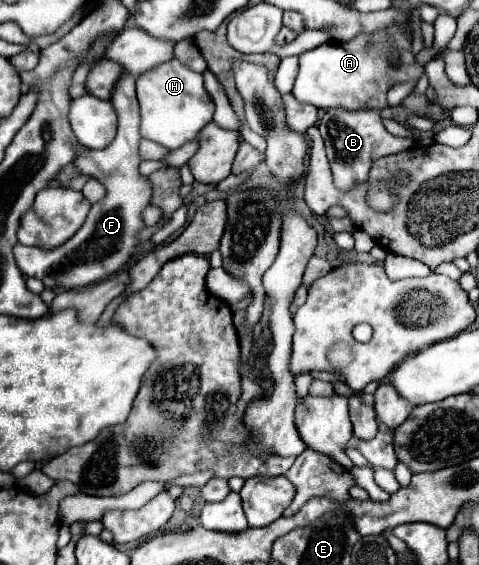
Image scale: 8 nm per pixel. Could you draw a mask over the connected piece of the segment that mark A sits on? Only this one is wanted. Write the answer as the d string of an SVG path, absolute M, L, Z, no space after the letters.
M375 33L369 37L355 37L349 43L323 43L311 51L299 55L299 73L295 79L293 95L301 103L311 103L319 109L341 105L349 111L355 109L383 109L387 107L385 93L391 85L401 81L419 79L425 71L415 63L415 53L409 51L409 37L401 37L397 53L401 53L401 67L391 69L387 53L381 57L375 45Z

